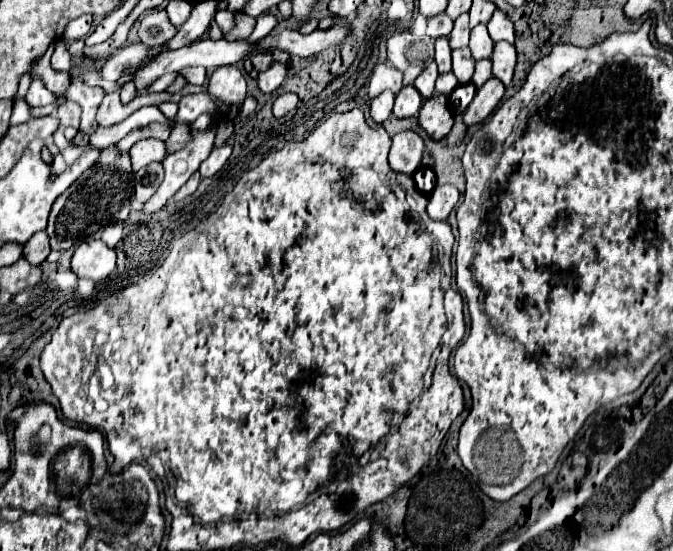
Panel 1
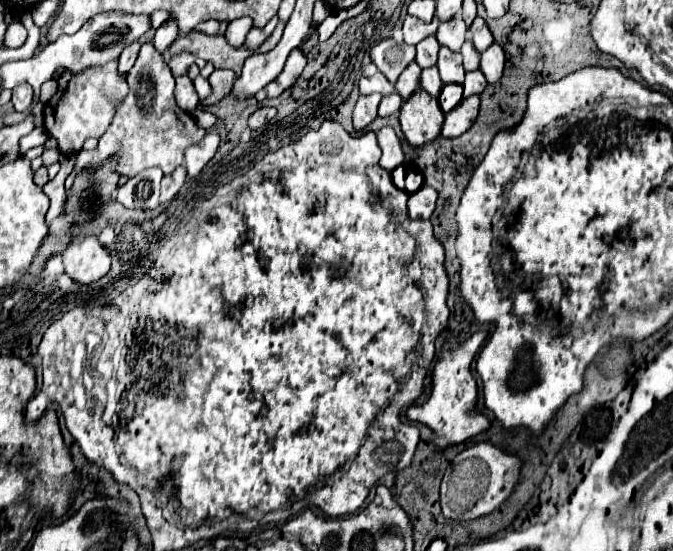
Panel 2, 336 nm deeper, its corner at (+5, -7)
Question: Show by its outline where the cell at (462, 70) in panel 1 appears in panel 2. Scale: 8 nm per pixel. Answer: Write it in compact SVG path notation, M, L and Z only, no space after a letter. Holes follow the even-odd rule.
M440 48L438 70L440 70L440 78L444 84L462 84L462 78L464 78L462 54L452 52L448 48Z

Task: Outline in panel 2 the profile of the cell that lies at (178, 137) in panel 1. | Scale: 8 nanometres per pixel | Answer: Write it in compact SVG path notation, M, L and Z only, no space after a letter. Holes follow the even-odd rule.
M152 42L142 44L136 64L130 72L128 96L124 98L122 106L118 106L116 116L108 130L102 134L98 148L90 152L78 152L76 166L66 178L66 188L72 186L76 172L80 172L82 168L98 168L112 154L120 156L118 172L128 178L152 166L162 168L164 174L174 172L184 162L184 150L198 144L206 136L206 130L200 128L188 112L178 108L174 98L174 84L174 76L164 56L154 48Z

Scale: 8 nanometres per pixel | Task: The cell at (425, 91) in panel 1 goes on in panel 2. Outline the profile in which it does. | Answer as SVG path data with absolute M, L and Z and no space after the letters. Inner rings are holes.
M412 62L402 74L400 74L400 78L398 78L398 82L396 82L396 90L398 90L398 94L404 98L404 100L408 100L418 88L420 88L420 66L416 64L416 62Z

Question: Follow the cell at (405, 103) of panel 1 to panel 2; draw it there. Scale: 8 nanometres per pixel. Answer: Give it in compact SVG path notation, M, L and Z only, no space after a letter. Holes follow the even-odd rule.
M392 92L390 96L384 96L382 102L380 102L380 108L378 108L378 114L380 116L390 116L390 114L396 114L402 106L402 96L398 92Z

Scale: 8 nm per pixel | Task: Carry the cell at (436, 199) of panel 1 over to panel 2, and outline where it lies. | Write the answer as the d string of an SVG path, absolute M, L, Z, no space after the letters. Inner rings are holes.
M422 186L418 192L410 194L410 198L408 198L410 218L414 218L414 220L430 218L436 210L436 200L438 200L438 192L430 186Z

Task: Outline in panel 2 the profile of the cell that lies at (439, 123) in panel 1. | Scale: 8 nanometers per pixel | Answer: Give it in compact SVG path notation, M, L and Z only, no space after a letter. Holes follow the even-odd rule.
M418 90L410 100L402 104L400 126L410 142L410 146L424 146L440 136L444 124L444 112L438 106L438 100Z

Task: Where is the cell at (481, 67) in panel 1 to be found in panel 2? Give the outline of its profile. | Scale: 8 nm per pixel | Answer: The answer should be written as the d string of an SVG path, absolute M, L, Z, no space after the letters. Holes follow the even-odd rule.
M474 70L474 72L466 72L466 80L462 86L464 86L464 98L468 98L472 94L482 94L488 82L480 70Z

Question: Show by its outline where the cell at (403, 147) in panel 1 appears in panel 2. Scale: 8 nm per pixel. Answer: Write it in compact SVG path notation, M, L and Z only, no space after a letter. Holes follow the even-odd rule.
M388 126L382 128L380 132L376 132L376 136L378 136L378 144L382 148L380 166L386 168L386 170L394 170L394 166L400 166L404 162L404 152L402 152L400 138Z

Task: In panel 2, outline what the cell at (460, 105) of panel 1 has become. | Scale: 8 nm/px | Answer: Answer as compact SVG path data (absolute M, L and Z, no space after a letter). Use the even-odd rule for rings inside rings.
M446 84L442 88L442 94L438 96L442 112L450 112L452 108L456 108L460 104L460 100L462 100L462 86L460 84Z

